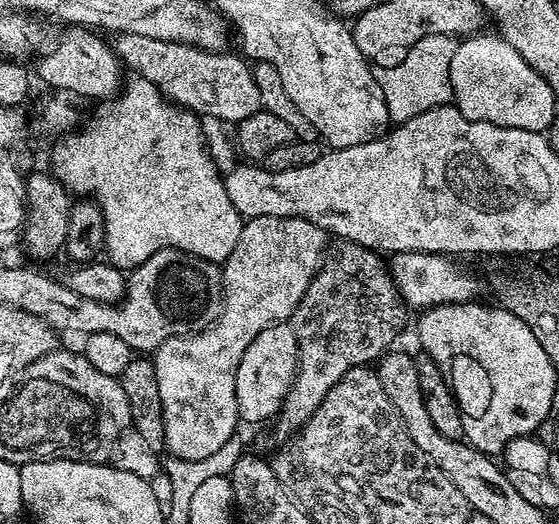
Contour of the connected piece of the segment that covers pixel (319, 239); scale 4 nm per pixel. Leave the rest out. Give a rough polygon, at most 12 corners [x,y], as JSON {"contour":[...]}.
{"contour":[[252,216],[214,324],[153,353],[163,443],[215,454],[241,424],[237,366],[290,321],[327,232]]}

